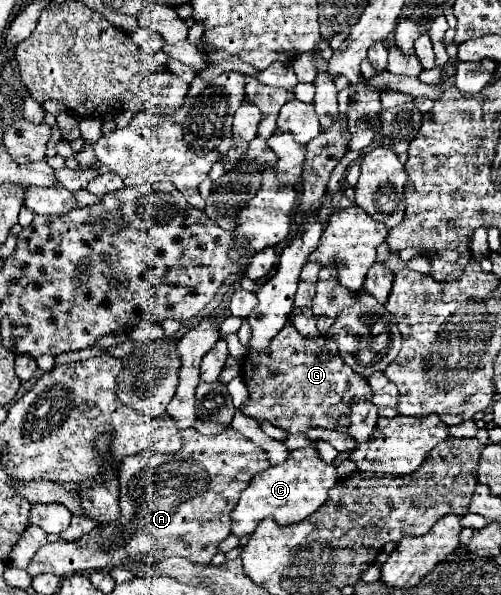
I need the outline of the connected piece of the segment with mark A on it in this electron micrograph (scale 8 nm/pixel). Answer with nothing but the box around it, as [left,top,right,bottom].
[27,428,269,576]

